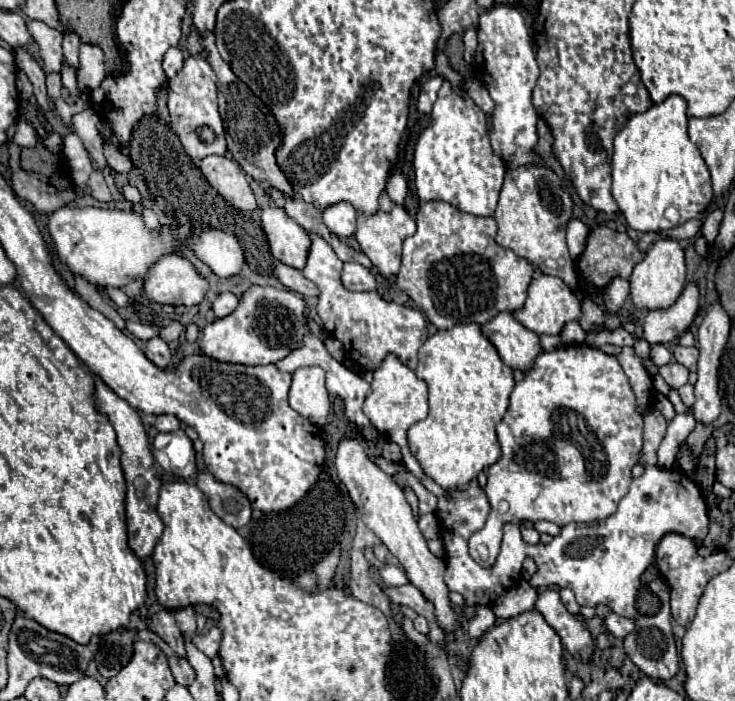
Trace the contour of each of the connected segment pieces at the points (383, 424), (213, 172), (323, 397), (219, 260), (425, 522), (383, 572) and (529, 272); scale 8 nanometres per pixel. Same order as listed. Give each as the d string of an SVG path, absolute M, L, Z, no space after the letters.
M388 354L386 360L380 364L380 368L374 372L374 382L370 388L372 394L364 402L364 414L382 434L388 436L394 432L404 434L412 424L424 420L428 414L428 386L394 354Z
M208 156L200 162L200 170L210 186L230 204L240 210L256 210L256 196L236 160L228 156Z
M306 366L292 374L290 408L296 410L302 418L310 420L310 424L318 428L326 426L330 414L330 398L326 392L326 378L322 368Z
M208 228L202 230L196 240L190 240L190 248L220 278L240 274L244 266L244 252L234 234Z
M433 513L421 516L418 526L426 540L436 539L440 536L440 526Z
M388 562L380 568L380 578L382 578L382 582L386 586L402 586L402 584L408 582L404 570L398 568L398 566L394 566L394 564L388 564Z
M422 202L416 224L416 234L404 240L396 284L438 330L470 322L486 324L500 312L516 312L526 302L528 286L542 276L534 264L492 240L496 220L490 216L470 216L450 204Z

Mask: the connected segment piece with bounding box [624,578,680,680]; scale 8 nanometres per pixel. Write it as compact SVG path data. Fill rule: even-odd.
M658 578L652 584L652 592L662 600L662 608L654 616L638 616L636 618L636 630L624 638L624 650L630 656L630 660L650 678L656 680L672 680L678 674L678 652L676 652L676 640L670 628L670 592L662 578Z

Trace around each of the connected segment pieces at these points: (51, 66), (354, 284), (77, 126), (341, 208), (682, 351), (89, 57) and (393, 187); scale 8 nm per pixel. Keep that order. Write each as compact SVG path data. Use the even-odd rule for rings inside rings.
M30 20L28 22L28 32L32 34L34 42L38 44L40 48L40 64L44 68L46 74L52 74L52 72L62 72L66 60L62 56L62 32L60 30L54 30L38 20Z
M348 262L342 268L342 284L348 290L360 290L360 292L370 292L378 288L376 276L372 272L372 268L366 268L358 262Z
M82 110L80 114L72 116L72 128L80 136L84 148L90 154L90 158L94 160L96 168L106 170L108 162L104 158L104 140L96 128L98 122L100 122L100 118L94 110Z
M346 202L332 204L332 206L324 208L322 216L324 216L324 224L330 228L332 234L336 234L340 238L348 238L354 234L356 210L352 204L346 204Z
M676 346L672 354L674 354L676 362L680 362L682 366L686 366L690 372L696 372L696 362L698 362L698 348L696 346L690 346L690 348Z
M80 44L80 62L76 74L78 74L78 88L82 92L90 92L98 88L106 76L102 48L94 44Z
M398 170L392 172L390 180L388 180L388 186L386 186L386 192L390 196L390 200L398 206L404 204L404 198L406 198L406 180L402 178L402 174L398 174Z

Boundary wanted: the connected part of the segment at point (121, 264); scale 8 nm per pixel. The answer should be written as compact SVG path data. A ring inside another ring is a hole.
M58 208L48 220L48 232L62 264L90 284L102 288L122 288L142 278L160 256L176 252L174 236L168 228L148 230L140 212L106 210L106 208Z

